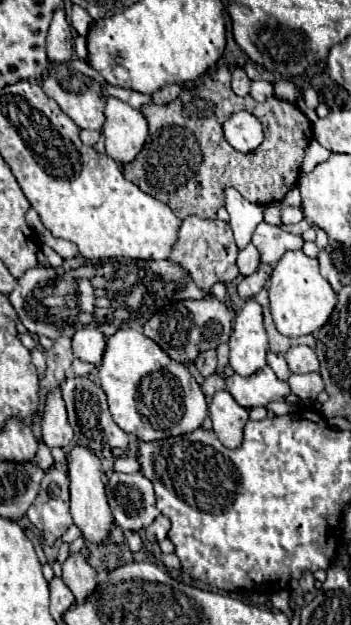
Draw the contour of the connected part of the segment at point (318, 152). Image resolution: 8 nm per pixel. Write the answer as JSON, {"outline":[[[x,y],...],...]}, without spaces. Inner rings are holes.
{"outline":[[[312,140],[312,144],[308,144],[308,148],[306,148],[306,156],[304,156],[304,164],[302,164],[302,172],[312,172],[318,164],[322,164],[322,162],[326,162],[328,160],[328,156],[330,156],[330,152],[324,148],[324,146],[320,146],[320,144],[316,144],[316,140]]]}

